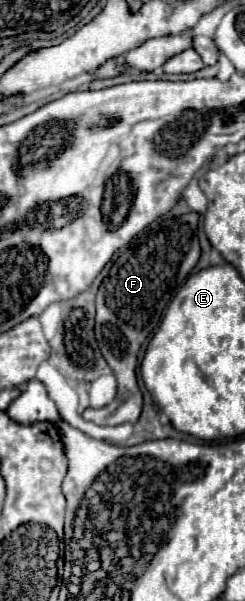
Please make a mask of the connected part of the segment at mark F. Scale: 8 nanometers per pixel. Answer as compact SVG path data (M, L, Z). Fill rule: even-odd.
M188 212L184 216L158 218L128 244L128 248L112 264L110 274L102 280L102 286L96 294L96 340L102 356L106 358L114 374L104 374L92 382L90 388L92 408L84 410L82 414L84 420L92 420L96 424L106 422L116 424L124 420L130 420L134 424L138 420L142 410L142 394L134 372L138 352L142 342L154 332L154 326L160 324L160 318L164 316L164 310L174 298L174 294L184 286L188 274L198 264L200 244L196 230L198 230L196 212Z

